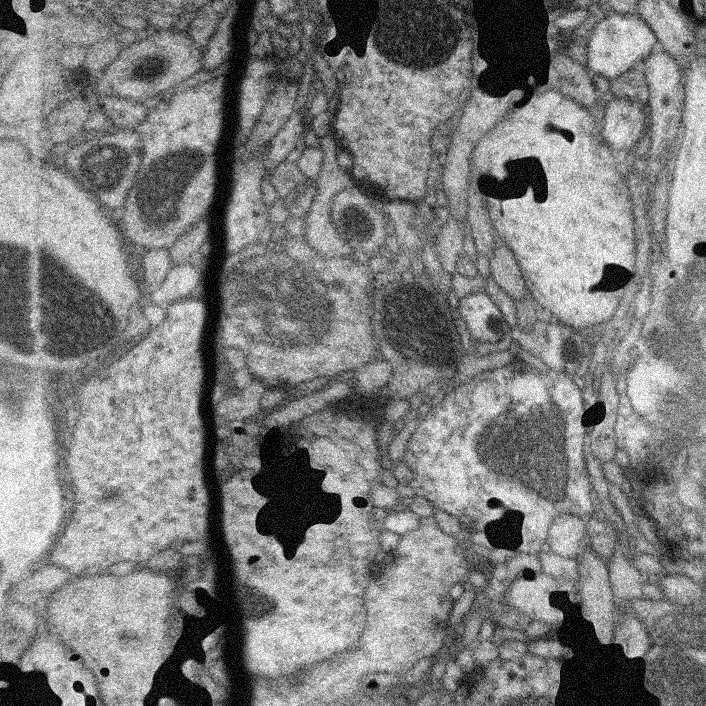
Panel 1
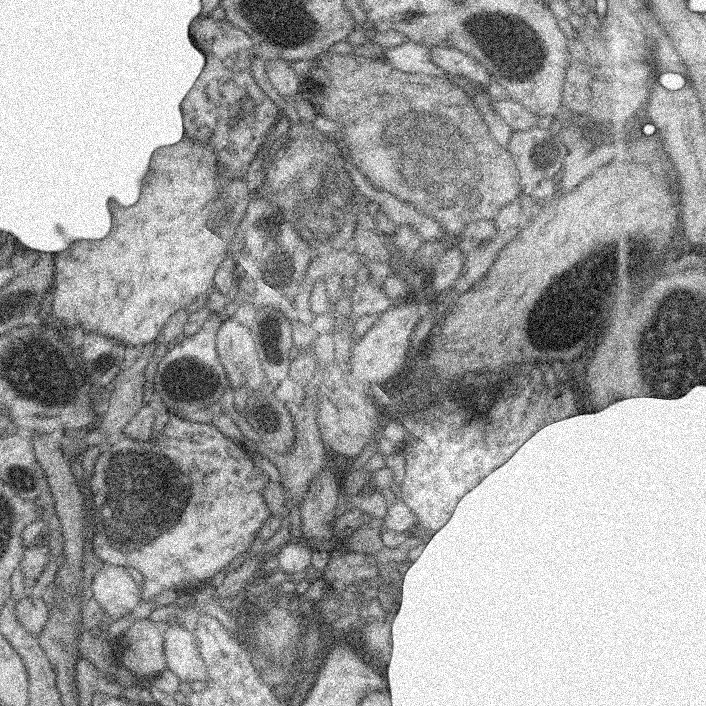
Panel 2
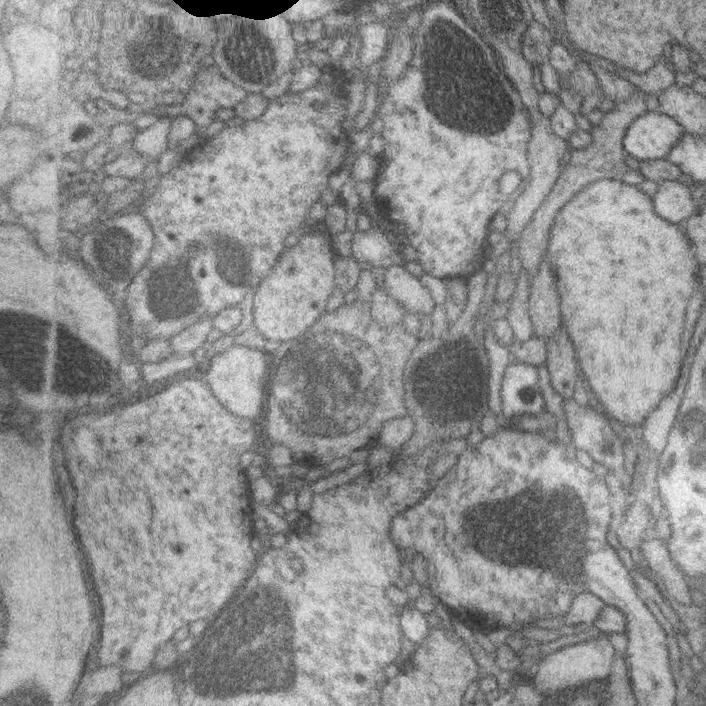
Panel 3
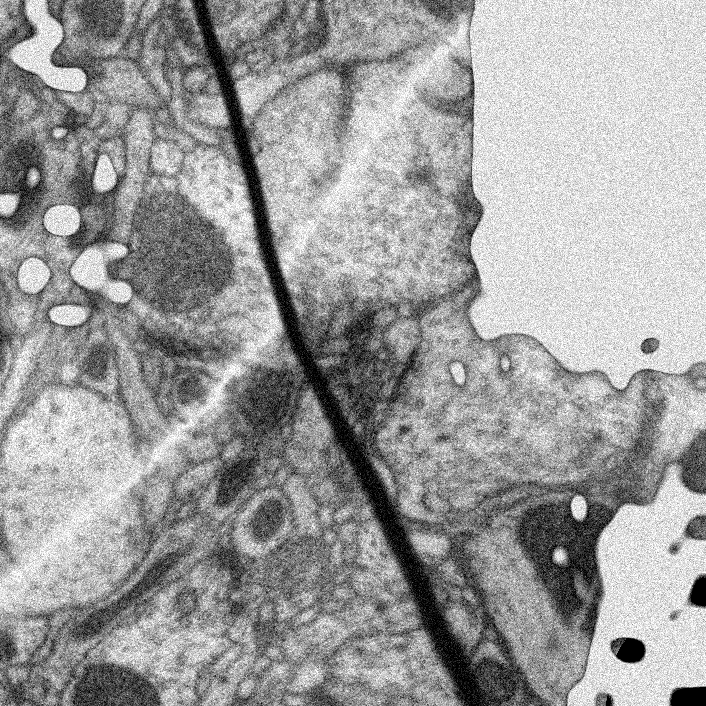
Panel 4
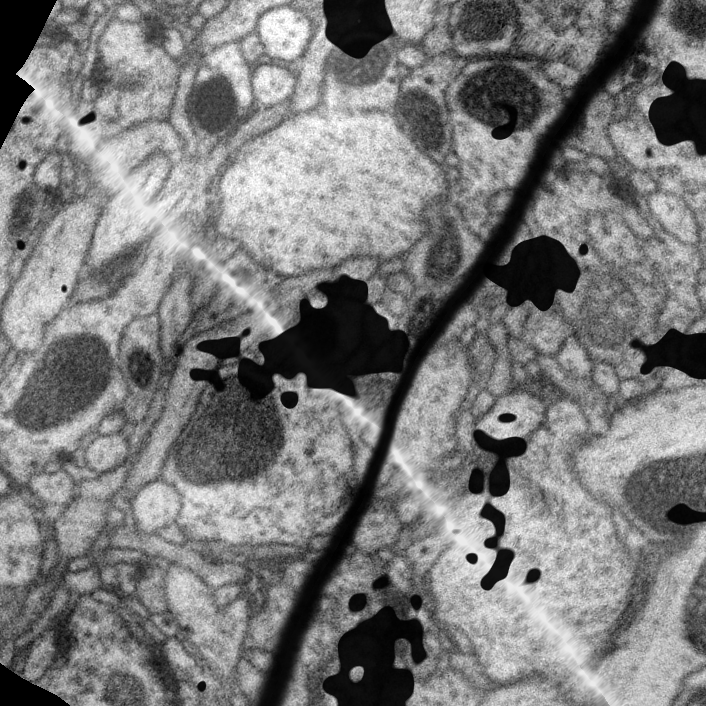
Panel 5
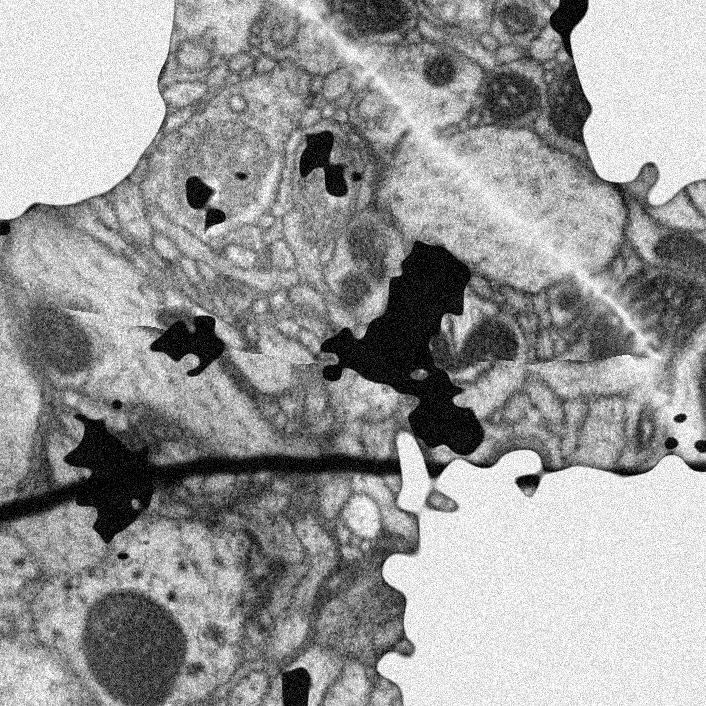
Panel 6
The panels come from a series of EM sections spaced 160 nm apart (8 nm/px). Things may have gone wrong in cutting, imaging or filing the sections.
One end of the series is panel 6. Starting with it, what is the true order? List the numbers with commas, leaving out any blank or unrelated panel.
6, 2, 5, 4, 1, 3

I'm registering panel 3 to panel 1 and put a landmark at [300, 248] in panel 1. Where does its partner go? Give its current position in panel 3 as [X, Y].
[357, 330]

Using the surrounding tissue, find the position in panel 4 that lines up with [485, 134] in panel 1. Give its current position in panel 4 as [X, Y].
[81, 592]

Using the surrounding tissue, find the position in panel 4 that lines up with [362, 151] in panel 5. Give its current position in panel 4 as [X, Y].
[63, 571]

